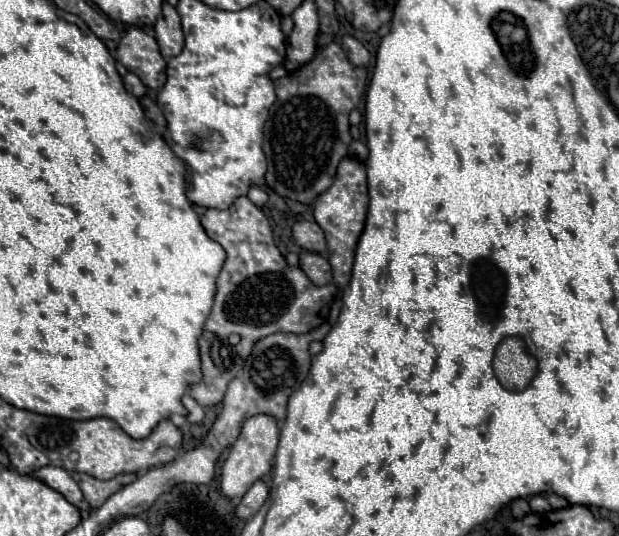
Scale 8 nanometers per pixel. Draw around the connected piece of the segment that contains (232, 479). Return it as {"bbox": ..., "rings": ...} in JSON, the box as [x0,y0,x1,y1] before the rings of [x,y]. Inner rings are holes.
{"bbox":[221,415,279,497],"rings":[[[253,415],[245,421],[239,439],[233,443],[229,457],[223,465],[221,471],[221,491],[227,497],[243,497],[245,491],[259,481],[263,475],[269,473],[271,469],[271,461],[275,457],[275,449],[277,449],[277,439],[279,439],[279,425],[271,415]]]}

